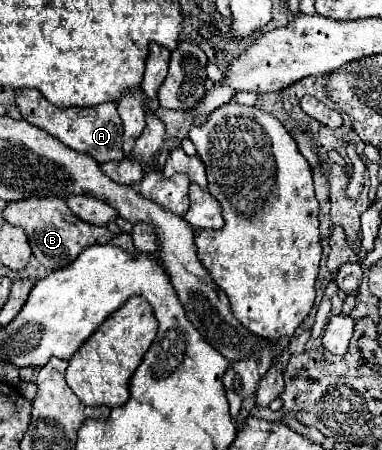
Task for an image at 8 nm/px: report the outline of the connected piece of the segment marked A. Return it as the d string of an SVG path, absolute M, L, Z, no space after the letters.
M18 89L16 91L16 105L22 113L22 119L28 123L42 127L70 149L88 153L98 163L104 161L120 161L122 153L122 121L118 117L116 103L102 103L96 107L56 107L52 105L40 91L36 89Z

